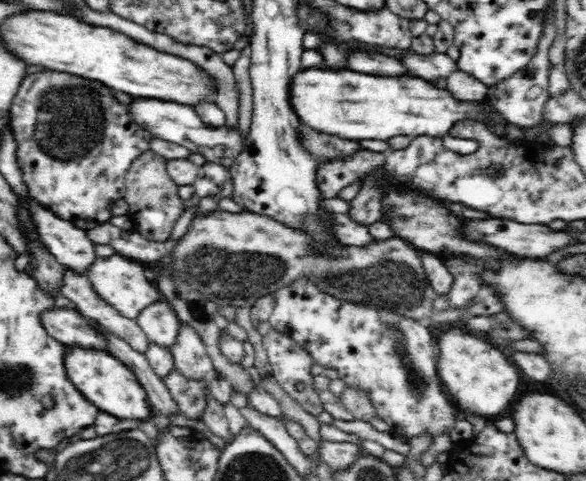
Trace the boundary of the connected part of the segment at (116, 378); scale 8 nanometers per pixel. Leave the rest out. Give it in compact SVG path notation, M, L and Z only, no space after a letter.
M63 344L63 360L67 377L99 411L127 421L138 422L151 417L151 403L144 387L133 370L113 354L96 347Z

